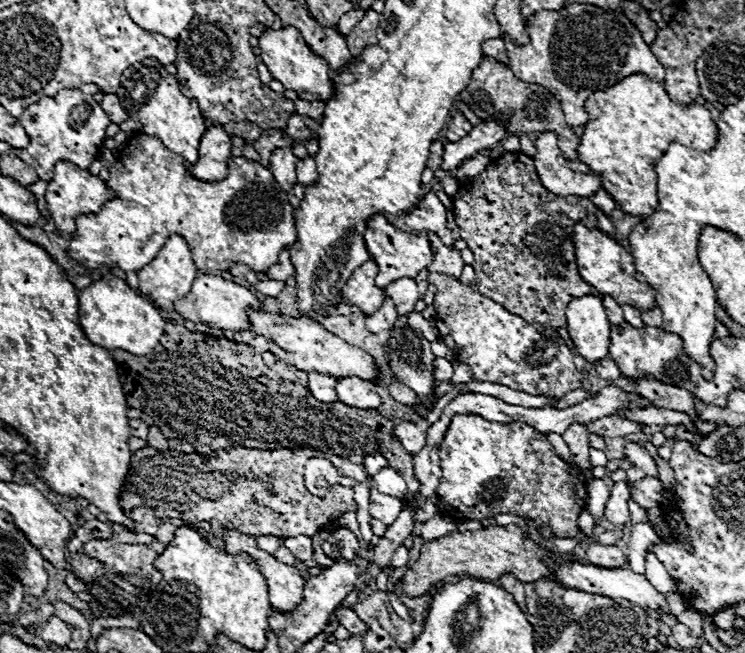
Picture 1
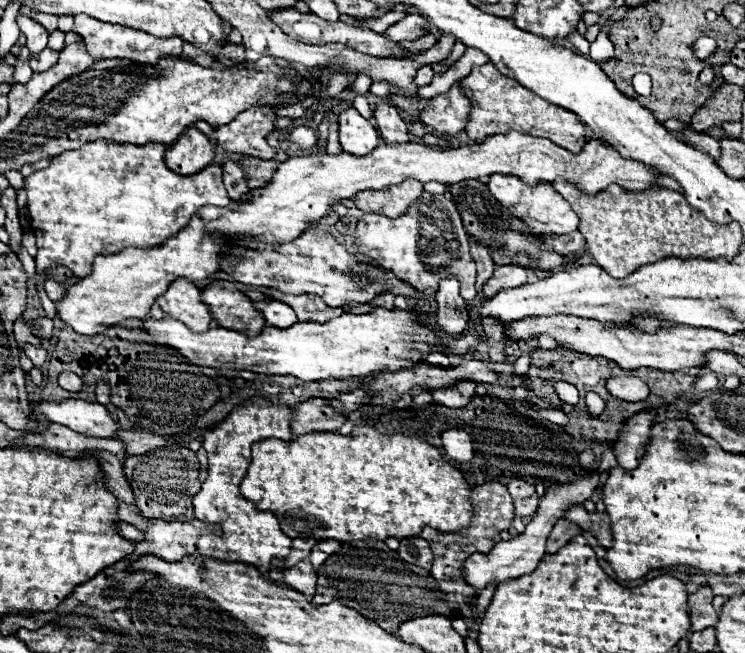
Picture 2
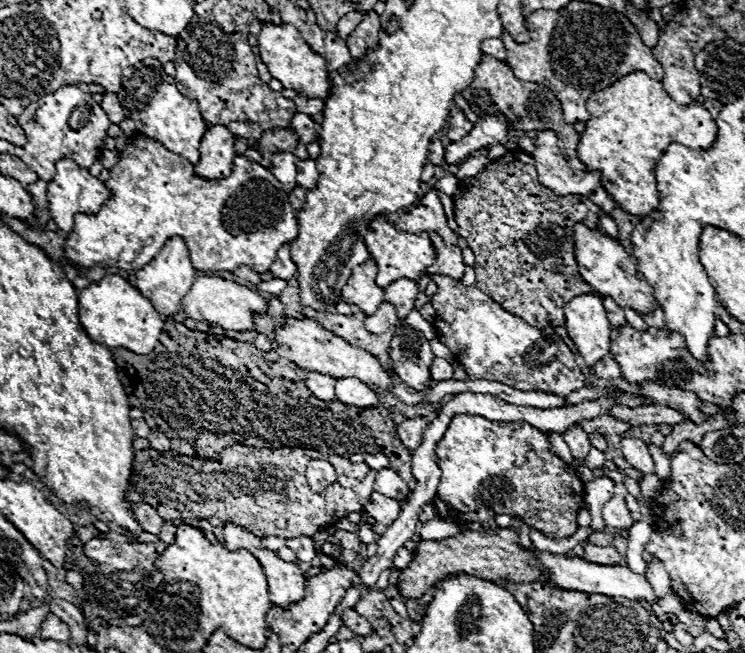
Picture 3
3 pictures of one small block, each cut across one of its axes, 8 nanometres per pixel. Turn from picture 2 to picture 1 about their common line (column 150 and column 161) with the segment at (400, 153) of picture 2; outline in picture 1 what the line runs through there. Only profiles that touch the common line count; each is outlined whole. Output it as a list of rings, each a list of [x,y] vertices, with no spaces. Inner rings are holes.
[[[172,234],[164,242],[164,246],[160,248],[158,256],[150,264],[146,264],[142,270],[138,270],[136,274],[138,274],[138,282],[140,282],[142,292],[152,296],[160,308],[174,310],[172,302],[180,300],[180,298],[184,298],[188,294],[192,282],[198,276],[198,268],[196,268],[194,260],[192,260],[192,252],[190,252],[186,240],[180,234]]]

